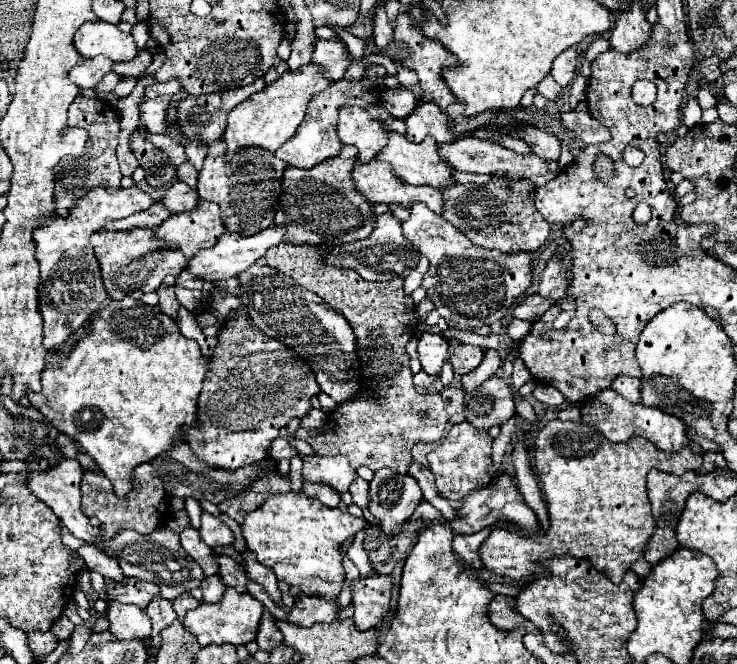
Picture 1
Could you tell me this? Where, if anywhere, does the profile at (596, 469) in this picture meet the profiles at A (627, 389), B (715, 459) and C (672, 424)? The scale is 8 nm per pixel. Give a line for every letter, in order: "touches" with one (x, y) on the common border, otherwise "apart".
A: apart
B: touches (702, 462)
C: touches (639, 437)

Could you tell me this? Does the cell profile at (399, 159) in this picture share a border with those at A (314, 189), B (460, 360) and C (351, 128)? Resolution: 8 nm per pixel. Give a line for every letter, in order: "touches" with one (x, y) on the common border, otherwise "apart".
A: apart
B: apart
C: touches (385, 146)

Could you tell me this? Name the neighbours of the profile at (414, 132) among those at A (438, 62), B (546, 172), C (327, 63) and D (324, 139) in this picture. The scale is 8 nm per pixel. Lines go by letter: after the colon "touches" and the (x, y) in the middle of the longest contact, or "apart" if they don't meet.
A: touches (435, 104)
B: touches (450, 142)
C: apart
D: apart

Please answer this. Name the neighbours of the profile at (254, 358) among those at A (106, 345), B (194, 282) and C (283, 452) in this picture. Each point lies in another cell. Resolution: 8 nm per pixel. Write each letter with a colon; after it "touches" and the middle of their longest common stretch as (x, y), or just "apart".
A: touches (197, 403)
B: apart
C: touches (271, 444)

